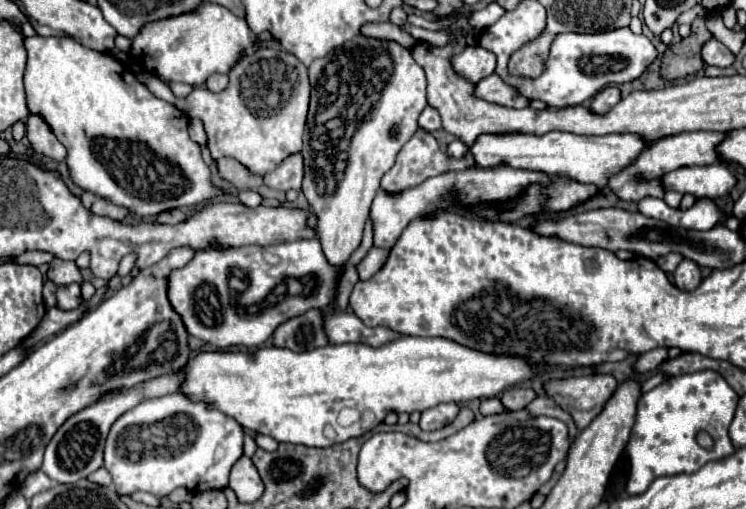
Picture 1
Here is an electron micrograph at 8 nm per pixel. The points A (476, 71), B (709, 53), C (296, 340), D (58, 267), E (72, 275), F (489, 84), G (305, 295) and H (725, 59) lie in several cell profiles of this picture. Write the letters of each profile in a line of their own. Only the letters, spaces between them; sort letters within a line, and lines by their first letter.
A
B H
C
D E
F
G

